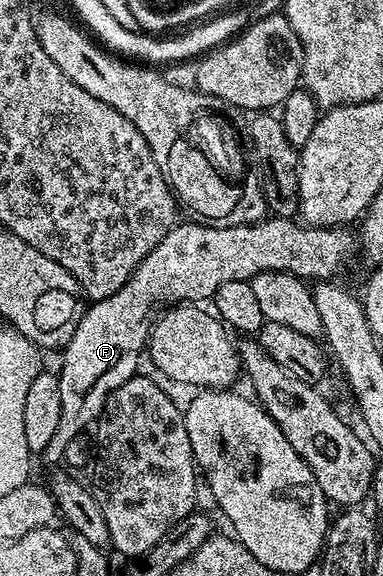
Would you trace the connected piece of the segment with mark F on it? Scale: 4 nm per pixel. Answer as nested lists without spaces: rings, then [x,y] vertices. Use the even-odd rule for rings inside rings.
[[[280,214],[270,215],[270,220],[261,220],[258,224],[237,224],[234,228],[208,228],[208,223],[195,222],[199,224],[182,224],[178,223],[163,239],[158,242],[153,250],[145,258],[143,258],[141,264],[136,270],[134,270],[132,276],[129,277],[129,281],[115,294],[109,295],[105,299],[94,301],[89,307],[91,307],[83,316],[78,317],[76,324],[74,325],[74,332],[70,338],[66,341],[63,348],[63,364],[61,366],[61,372],[58,373],[58,380],[60,382],[60,401],[62,403],[62,409],[60,410],[59,418],[59,430],[55,430],[54,437],[48,442],[47,446],[41,453],[41,458],[49,464],[58,464],[64,459],[66,454],[66,448],[74,441],[79,435],[82,435],[87,426],[92,427],[99,419],[101,412],[104,408],[107,398],[115,390],[119,390],[119,386],[123,386],[123,382],[127,382],[131,377],[138,375],[139,368],[137,363],[140,362],[141,356],[143,360],[143,353],[146,351],[149,343],[150,335],[153,331],[155,321],[158,319],[159,314],[164,313],[166,310],[172,309],[174,306],[184,305],[186,302],[201,302],[197,300],[208,301],[219,290],[219,286],[223,286],[225,282],[235,282],[236,280],[248,280],[252,281],[254,276],[260,275],[261,272],[289,272],[292,276],[299,276],[306,282],[320,282],[320,281],[332,281],[336,272],[344,266],[349,260],[349,255],[355,252],[355,240],[348,236],[344,227],[338,226],[335,228],[315,228],[312,226],[306,226],[304,223],[296,222],[292,219],[286,218]]]

